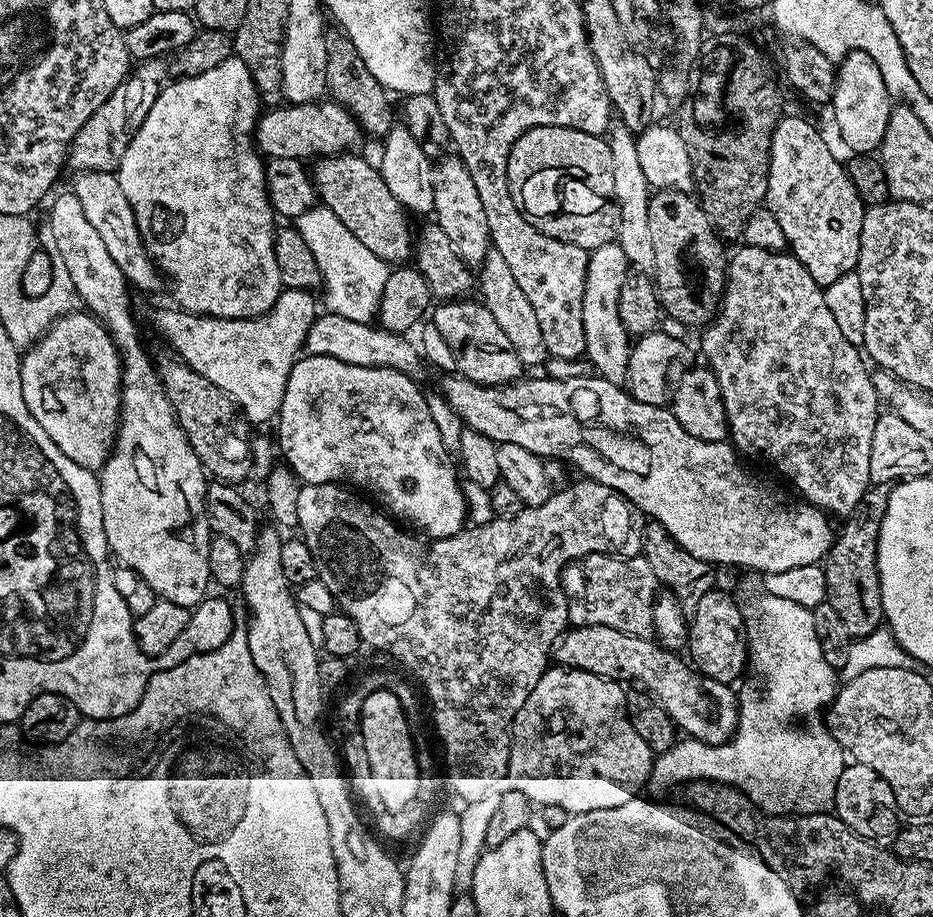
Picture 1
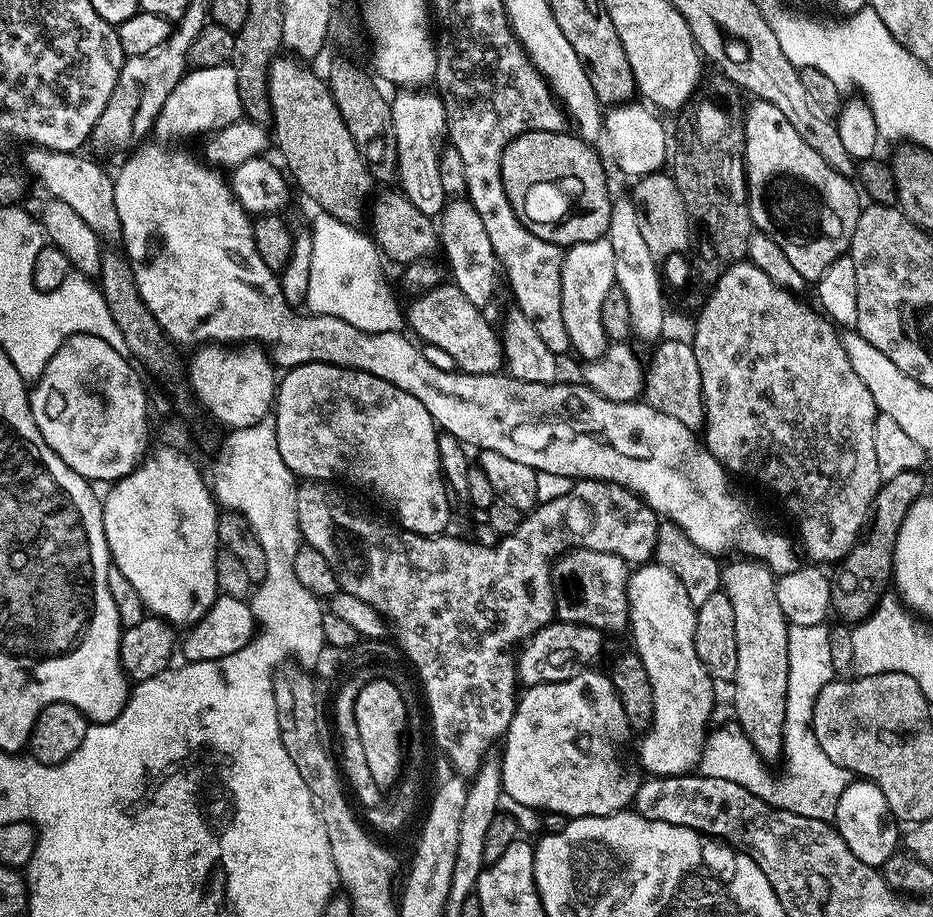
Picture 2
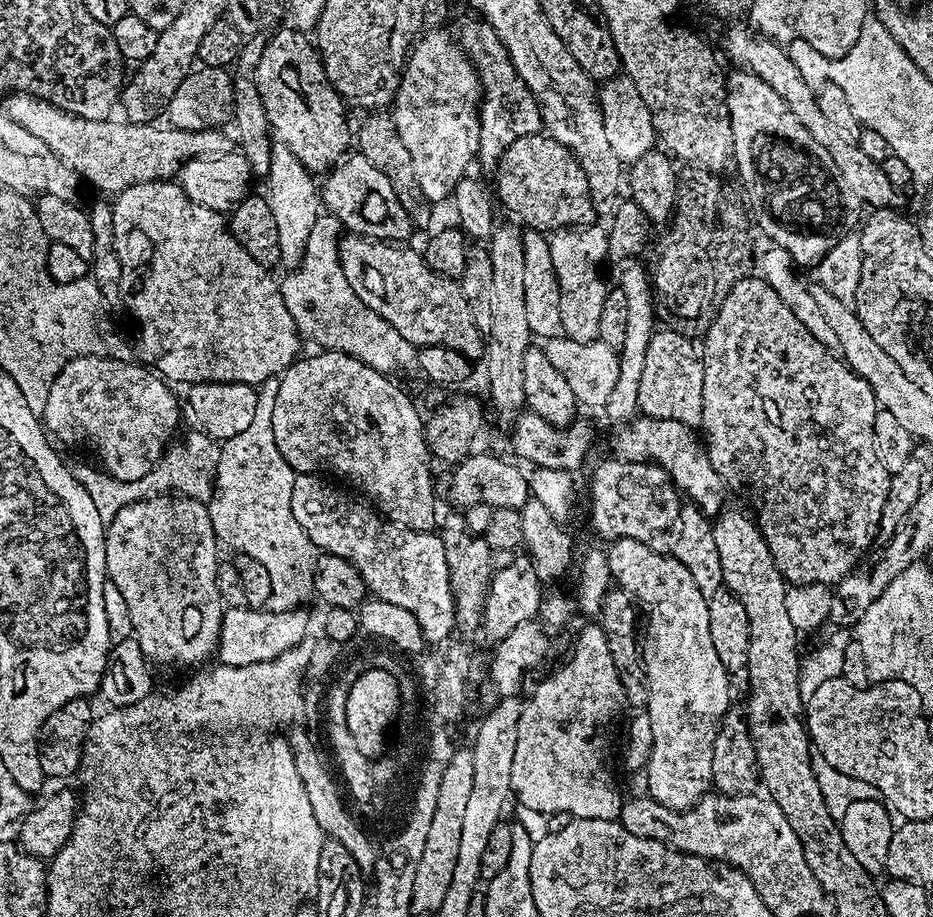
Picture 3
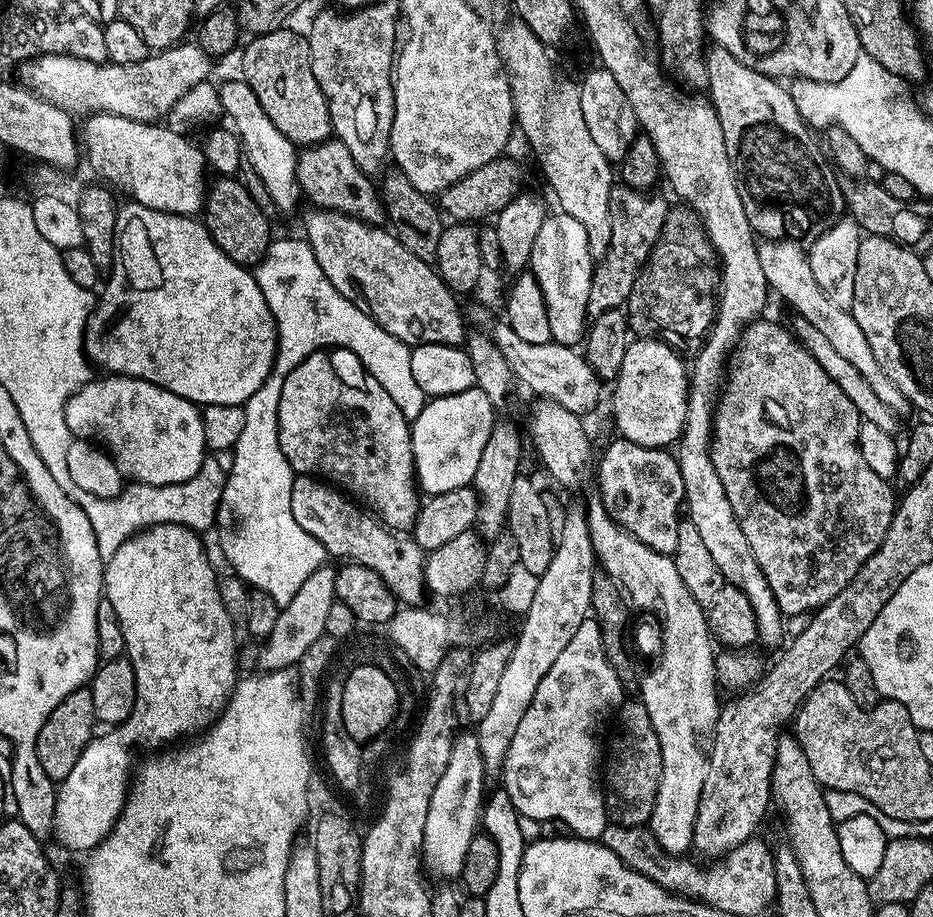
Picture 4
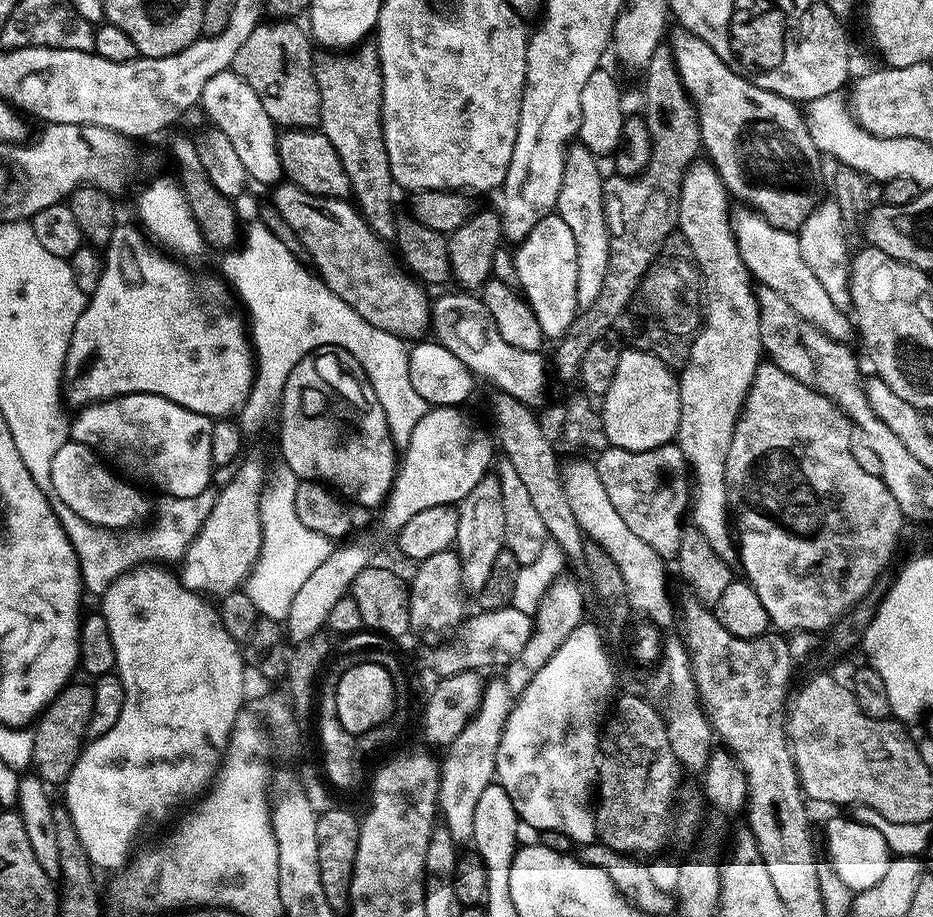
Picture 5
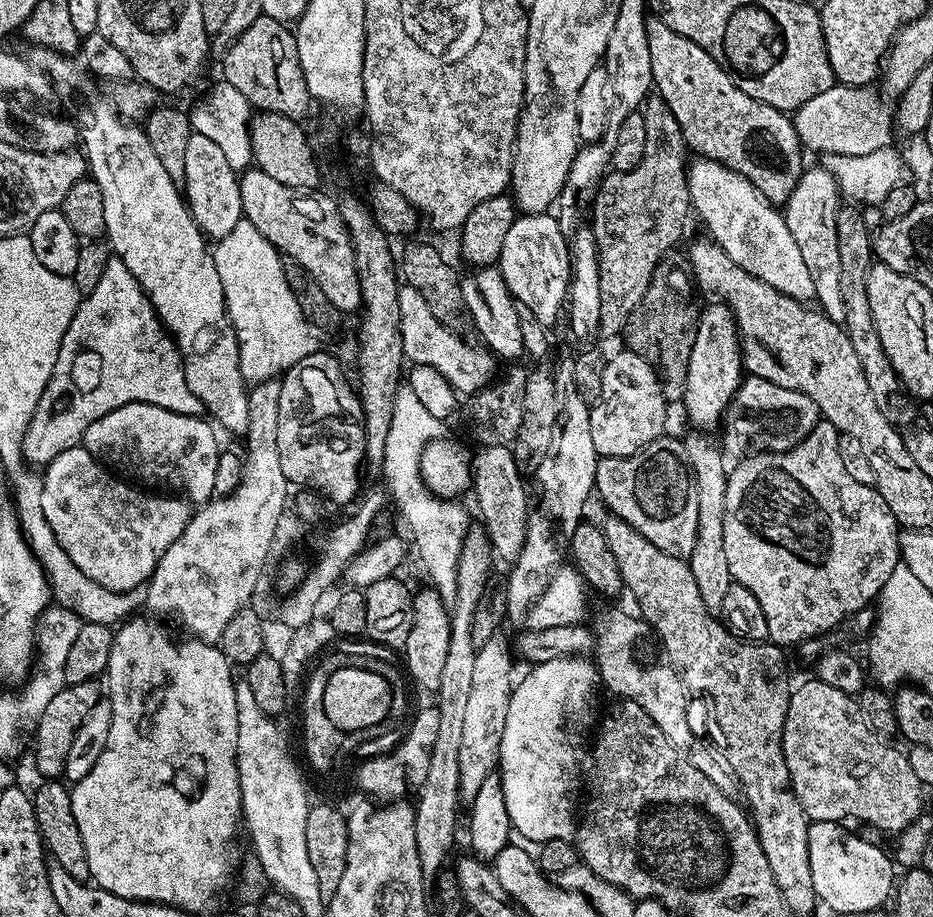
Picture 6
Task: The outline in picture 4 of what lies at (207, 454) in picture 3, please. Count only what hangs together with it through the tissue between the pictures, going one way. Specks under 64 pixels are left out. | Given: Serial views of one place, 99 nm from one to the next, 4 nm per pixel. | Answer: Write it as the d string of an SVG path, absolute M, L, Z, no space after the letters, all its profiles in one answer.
M214 456L205 457L198 474L184 483L171 483L170 486L150 486L135 482L125 485L119 495L102 499L87 494L81 488L72 485L67 487L67 494L90 518L94 530L95 544L98 546L100 559L108 561L122 546L124 541L145 528L160 524L181 524L195 532L203 532L214 522L216 514L223 505L227 471Z

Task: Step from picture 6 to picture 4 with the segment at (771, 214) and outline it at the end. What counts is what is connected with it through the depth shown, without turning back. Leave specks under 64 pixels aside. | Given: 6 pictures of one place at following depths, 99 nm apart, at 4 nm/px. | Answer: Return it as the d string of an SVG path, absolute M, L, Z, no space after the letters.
M791 239L764 240L757 243L758 262L762 262L762 274L766 274L766 282L773 293L776 292L793 308L795 315L813 323L819 333L827 339L838 350L838 354L846 358L848 363L860 371L866 382L873 388L875 394L886 404L886 406L900 410L905 407L906 401L903 394L883 375L878 366L878 358L870 350L870 342L866 342L866 334L862 334L862 326L854 322L851 311L841 307L839 303L820 292L818 283L814 280L813 271L810 270L810 262L805 249L800 249L799 243Z

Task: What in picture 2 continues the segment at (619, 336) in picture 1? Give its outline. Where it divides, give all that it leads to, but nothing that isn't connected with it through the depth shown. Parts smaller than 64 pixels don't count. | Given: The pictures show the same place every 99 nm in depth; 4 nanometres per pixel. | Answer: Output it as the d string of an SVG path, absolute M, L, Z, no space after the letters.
M607 238L582 242L564 252L560 267L562 322L566 326L571 351L576 351L581 361L596 360L610 347L610 338L604 332L602 310L615 283L614 250Z

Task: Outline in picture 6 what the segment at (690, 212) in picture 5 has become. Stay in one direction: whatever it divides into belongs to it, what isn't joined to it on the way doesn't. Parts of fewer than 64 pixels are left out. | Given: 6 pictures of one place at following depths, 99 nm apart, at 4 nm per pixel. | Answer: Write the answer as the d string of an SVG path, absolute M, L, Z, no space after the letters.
M712 302L708 309L699 313L697 334L690 350L689 370L686 375L685 394L682 401L684 412L693 429L709 430L721 423L732 395L742 383L742 341L736 318L727 304Z

